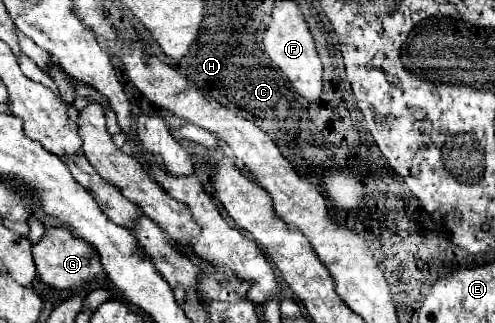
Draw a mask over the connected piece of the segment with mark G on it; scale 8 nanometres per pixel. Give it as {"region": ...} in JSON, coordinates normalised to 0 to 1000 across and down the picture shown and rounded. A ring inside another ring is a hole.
{"region":[[[97,706],[77,755],[65,762],[69,817],[81,848],[81,867],[105,885],[117,904],[154,898],[154,892],[190,892],[214,879],[214,842],[202,817],[202,793],[186,755],[149,731],[137,706]]]}

